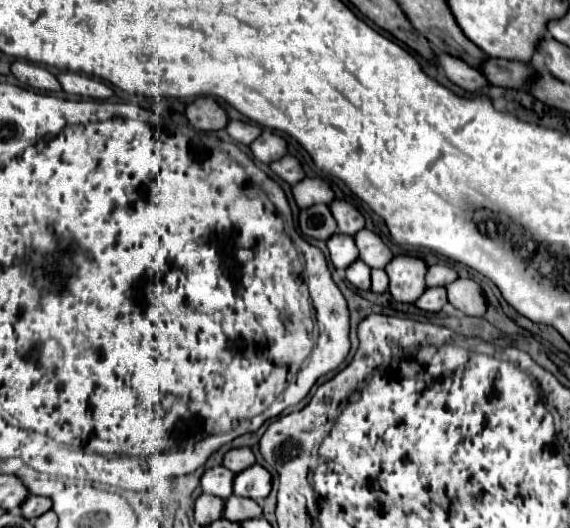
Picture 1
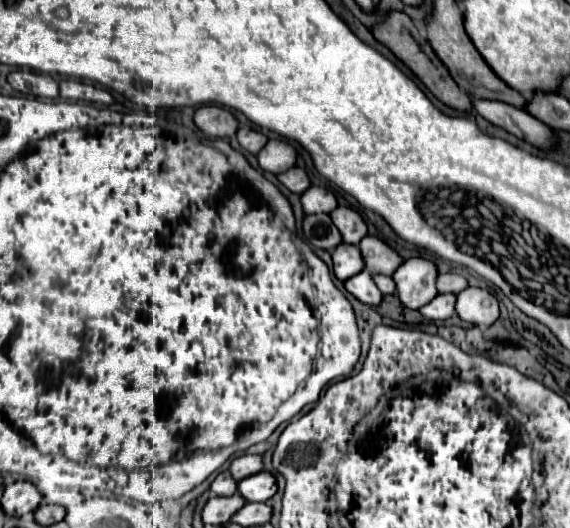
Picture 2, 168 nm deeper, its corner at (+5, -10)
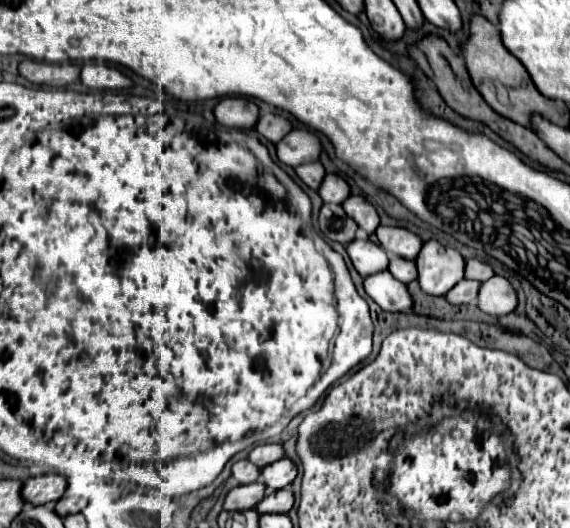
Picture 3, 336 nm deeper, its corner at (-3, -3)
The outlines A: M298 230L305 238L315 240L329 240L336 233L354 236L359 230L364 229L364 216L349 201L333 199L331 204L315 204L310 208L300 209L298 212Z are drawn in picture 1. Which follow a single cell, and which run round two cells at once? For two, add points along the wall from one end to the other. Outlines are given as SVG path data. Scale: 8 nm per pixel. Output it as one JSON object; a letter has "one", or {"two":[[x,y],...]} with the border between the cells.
{"A":{"two":[[328,205],[327,207],[335,221],[338,232]]}}

